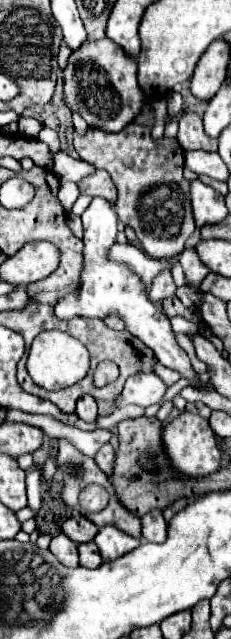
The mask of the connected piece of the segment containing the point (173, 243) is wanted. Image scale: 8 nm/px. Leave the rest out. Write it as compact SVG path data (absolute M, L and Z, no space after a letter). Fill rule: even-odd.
M130 123L118 133L88 127L84 135L74 133L74 147L80 159L110 173L118 189L116 215L136 231L142 249L150 257L172 259L184 251L184 243L196 225L190 207L190 181L182 177L184 151L176 139L152 139L150 127Z

